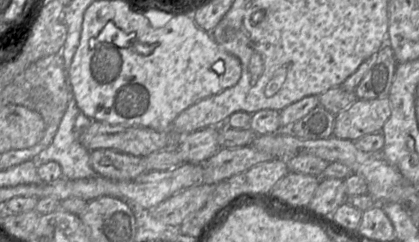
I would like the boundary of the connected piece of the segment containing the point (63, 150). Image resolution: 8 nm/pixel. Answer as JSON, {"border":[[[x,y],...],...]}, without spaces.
{"border":[[[71,98],[52,143],[32,159],[37,168],[47,162],[57,162],[68,179],[98,175],[91,166],[90,151],[79,142],[82,132],[93,122]]]}

